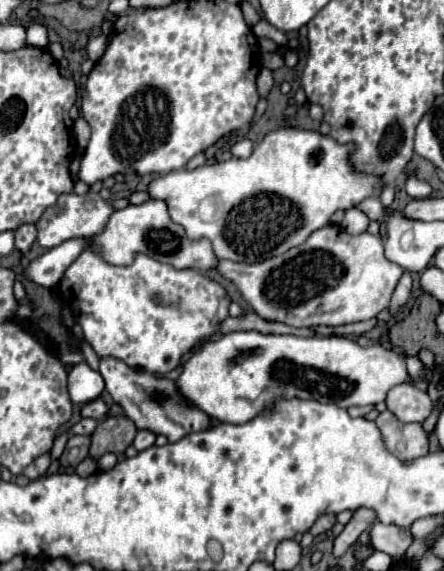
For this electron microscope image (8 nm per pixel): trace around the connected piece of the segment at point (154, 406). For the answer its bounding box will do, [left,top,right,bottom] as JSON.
[99,358,211,442]

